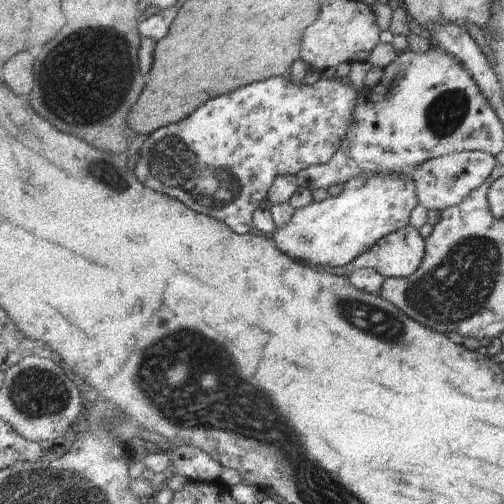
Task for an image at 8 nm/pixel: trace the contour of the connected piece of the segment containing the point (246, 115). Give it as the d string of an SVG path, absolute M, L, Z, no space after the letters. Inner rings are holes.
M279 76L279 78L269 78L265 82L241 88L237 92L233 90L233 94L227 94L227 96L222 95L217 96L217 98L211 98L211 100L197 108L191 116L187 116L187 119L184 119L182 122L171 124L153 132L138 150L139 160L137 160L133 172L137 174L139 181L148 188L151 188L151 190L167 194L183 202L183 204L191 208L191 210L195 210L195 212L221 220L224 224L227 224L227 227L230 227L239 235L250 234L255 228L255 212L258 211L262 203L267 201L269 190L279 176L285 176L285 174L297 176L301 172L306 171L307 168L311 168L311 166L329 164L334 159L335 154L341 148L341 144L347 138L347 132L349 132L353 120L355 120L355 108L357 108L359 102L360 90L355 90L353 87L355 86L352 86L346 79L339 78L338 76L334 76L330 80L320 78L317 82L311 84L311 86L302 82L293 84L289 77L285 79Z

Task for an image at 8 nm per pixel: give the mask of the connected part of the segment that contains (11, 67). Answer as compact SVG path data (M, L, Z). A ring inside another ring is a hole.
M21 52L17 56L13 56L7 64L5 64L5 72L3 78L5 82L13 88L15 94L25 96L35 88L35 72L33 70L33 56L29 52Z

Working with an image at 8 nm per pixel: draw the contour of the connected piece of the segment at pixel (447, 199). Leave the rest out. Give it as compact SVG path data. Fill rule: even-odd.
M486 151L457 152L427 160L413 172L418 202L428 212L431 210L443 211L459 206L471 192L487 182L498 165L496 156Z

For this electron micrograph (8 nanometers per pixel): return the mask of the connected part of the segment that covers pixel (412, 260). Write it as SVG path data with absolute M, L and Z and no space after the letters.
M412 225L385 236L370 251L347 266L351 273L371 269L387 278L410 278L423 265L425 238Z

